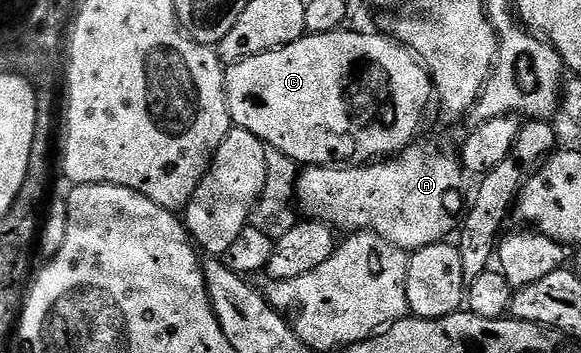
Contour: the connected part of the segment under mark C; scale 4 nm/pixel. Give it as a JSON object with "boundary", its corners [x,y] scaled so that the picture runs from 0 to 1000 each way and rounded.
{"boundary":[[[592,79],[575,85],[565,96],[528,96],[485,130],[480,142],[465,142],[442,159],[429,159],[413,176],[396,178],[389,190],[391,215],[391,292],[398,320],[398,343],[413,368],[435,374],[449,399],[473,422],[480,422],[494,445],[513,462],[516,473],[530,470],[577,470],[578,465],[632,465],[640,453],[671,448],[709,411],[714,391],[728,368],[728,343],[735,334],[735,309],[749,278],[749,241],[742,235],[742,212],[723,167],[716,164],[699,130],[680,116],[664,93],[616,96],[616,82]]]}

